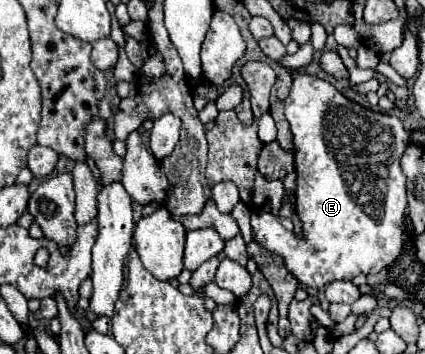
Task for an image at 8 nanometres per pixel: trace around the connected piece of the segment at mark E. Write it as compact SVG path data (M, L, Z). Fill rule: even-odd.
M295 74L293 84L291 84L291 94L289 102L285 102L285 116L291 124L293 132L293 144L295 144L295 174L297 174L297 188L295 188L295 214L303 224L303 236L295 236L293 232L274 231L274 215L265 211L254 209L251 212L251 228L253 228L253 240L265 248L269 254L277 254L283 258L285 268L299 280L301 286L305 288L321 288L327 286L329 282L335 280L353 280L357 274L377 274L385 266L389 266L403 250L403 222L405 222L405 210L407 208L407 178L399 166L399 160L409 144L409 134L403 128L403 122L395 114L383 114L383 112L373 112L369 108L363 108L361 104L345 98L331 82L321 80L317 76L309 74Z

